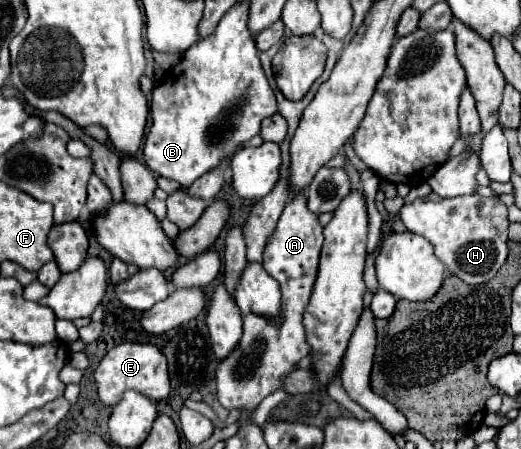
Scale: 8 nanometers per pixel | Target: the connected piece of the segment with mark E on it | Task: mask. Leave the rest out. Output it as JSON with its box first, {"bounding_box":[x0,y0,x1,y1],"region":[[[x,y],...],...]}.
{"bounding_box":[94,343,170,407],"region":[[[120,343],[112,347],[104,359],[100,361],[98,369],[94,371],[94,379],[98,385],[98,397],[104,405],[114,407],[120,403],[124,391],[132,389],[142,395],[146,395],[152,401],[160,401],[168,397],[170,393],[170,377],[168,367],[162,351],[154,345],[142,345],[142,343]]]}

